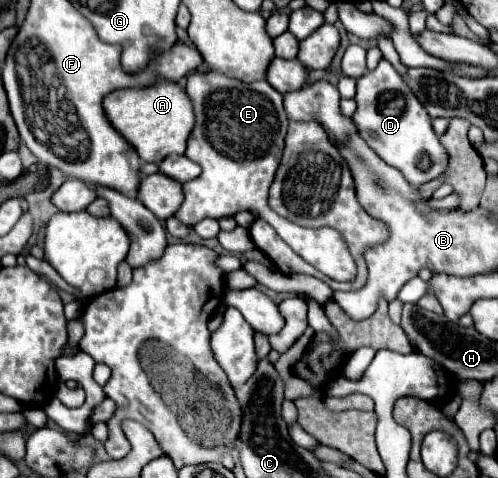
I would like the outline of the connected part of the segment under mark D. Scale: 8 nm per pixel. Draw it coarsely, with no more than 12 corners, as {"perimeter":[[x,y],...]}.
{"perimeter":[[386,59],[354,123],[418,187],[446,171],[432,117]]}

